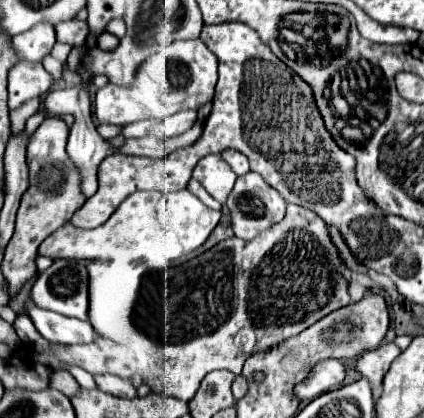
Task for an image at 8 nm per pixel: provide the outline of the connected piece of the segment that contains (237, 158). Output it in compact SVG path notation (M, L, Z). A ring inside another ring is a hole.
M225 150L221 156L223 156L223 160L233 168L233 172L235 172L237 176L243 176L243 174L249 172L249 160L247 160L241 152Z

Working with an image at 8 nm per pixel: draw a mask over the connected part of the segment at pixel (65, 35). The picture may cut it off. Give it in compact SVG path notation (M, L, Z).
M77 18L57 24L57 40L71 46L81 46L87 38L87 32L89 32L87 22L81 22Z

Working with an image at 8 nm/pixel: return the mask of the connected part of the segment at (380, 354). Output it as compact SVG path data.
M391 342L391 344L383 344L375 350L363 352L357 362L355 362L355 370L369 380L371 390L373 390L373 398L377 400L383 392L381 384L383 384L383 376L387 374L391 362L401 354L401 350Z

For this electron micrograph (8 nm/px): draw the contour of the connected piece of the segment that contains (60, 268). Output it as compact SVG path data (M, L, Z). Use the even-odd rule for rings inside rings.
M55 260L45 272L39 274L39 278L35 278L35 282L31 286L31 300L39 308L53 310L53 312L59 312L63 316L87 320L87 310L89 310L87 282L89 282L89 274L87 274L83 262L77 262L77 260Z

